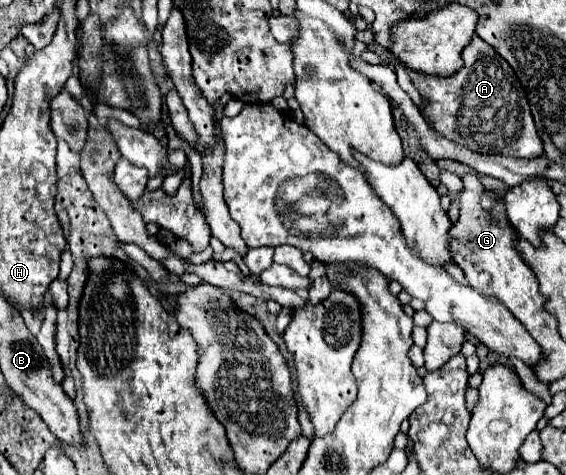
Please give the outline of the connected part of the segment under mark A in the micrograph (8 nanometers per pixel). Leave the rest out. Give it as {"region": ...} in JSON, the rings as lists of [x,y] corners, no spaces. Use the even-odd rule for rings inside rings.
{"region":[[[473,36],[471,44],[463,50],[463,60],[465,66],[449,78],[435,78],[407,70],[413,86],[423,98],[425,114],[435,130],[447,140],[479,154],[503,154],[513,158],[541,156],[543,146],[525,92],[507,60],[497,56],[497,52],[479,36]]]}

